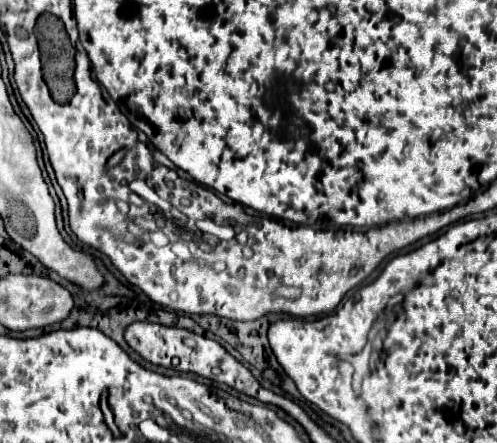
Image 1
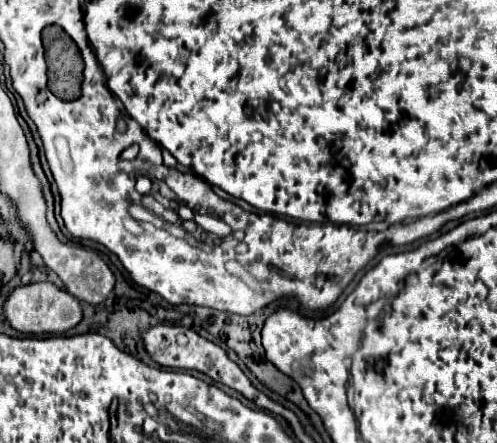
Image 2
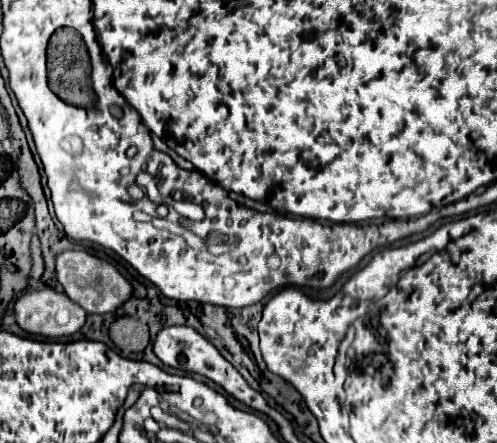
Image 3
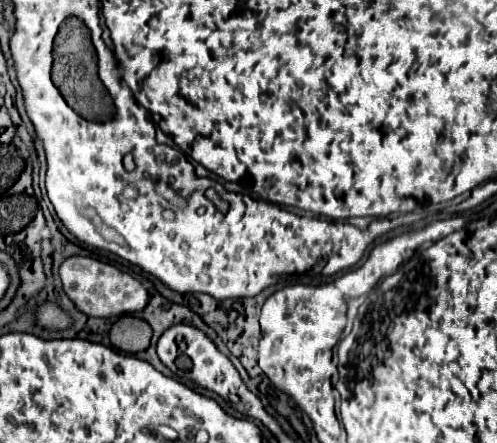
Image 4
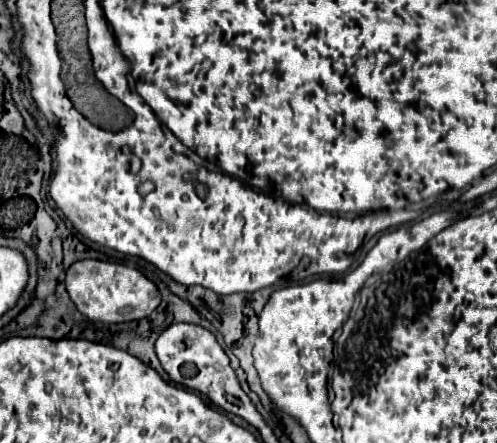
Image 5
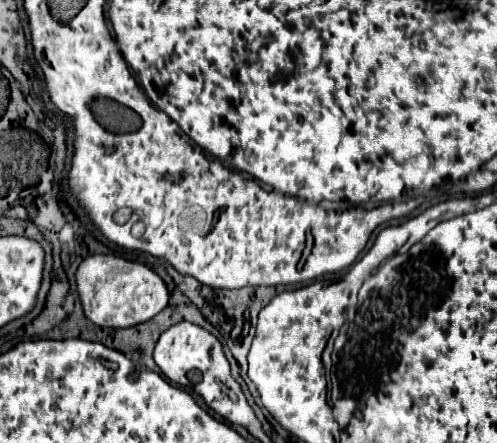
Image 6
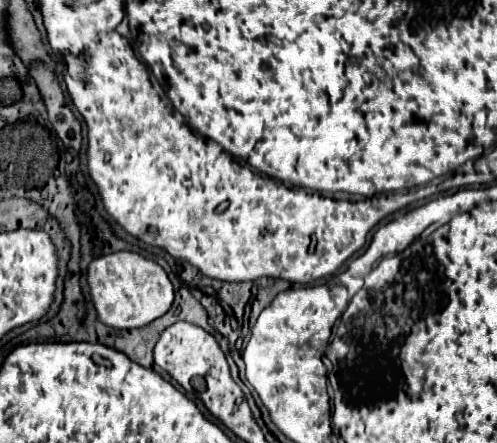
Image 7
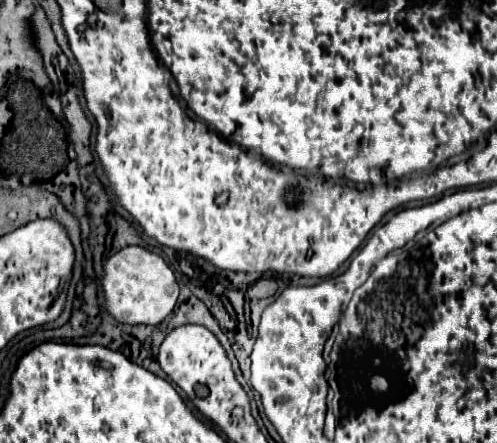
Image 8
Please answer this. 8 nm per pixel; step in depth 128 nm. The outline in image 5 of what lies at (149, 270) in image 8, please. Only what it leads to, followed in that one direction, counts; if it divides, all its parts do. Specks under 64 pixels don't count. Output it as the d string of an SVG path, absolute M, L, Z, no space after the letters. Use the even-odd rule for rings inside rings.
M80 260L74 262L66 272L66 290L76 308L94 322L132 322L150 316L162 302L162 296L152 280L142 272L128 268L118 262L102 260Z

